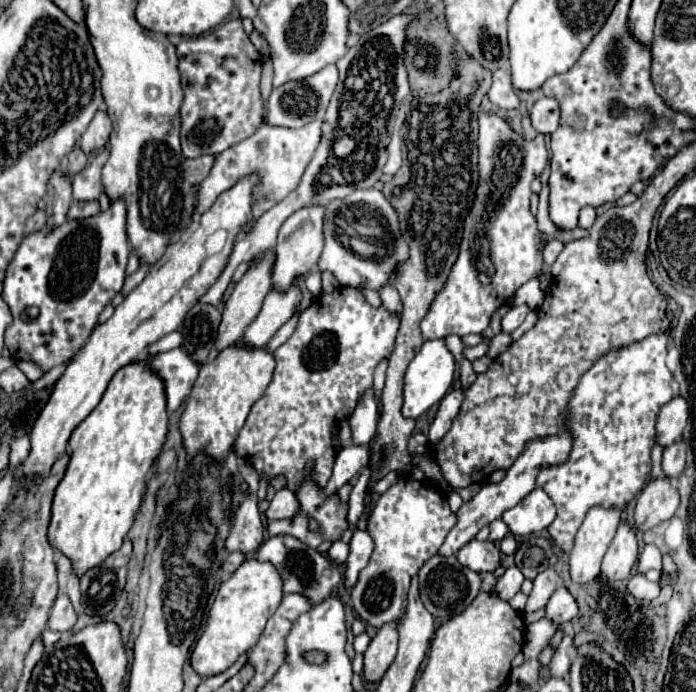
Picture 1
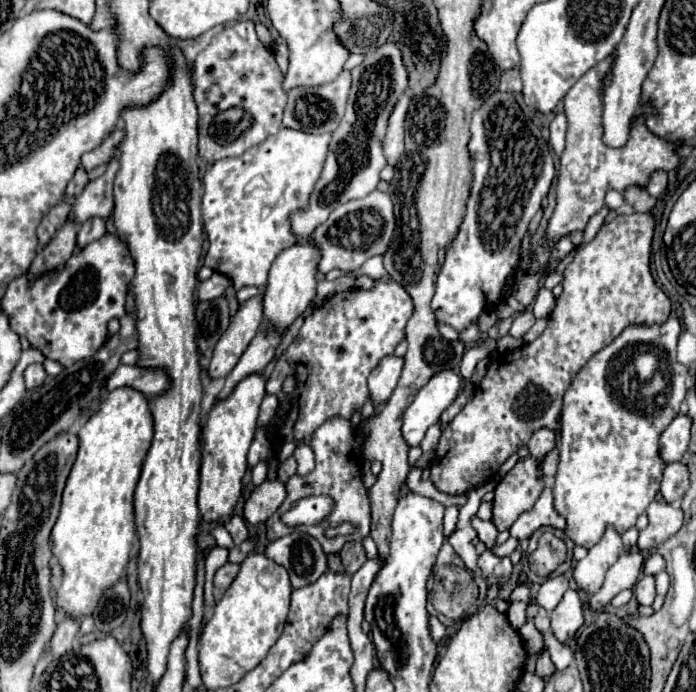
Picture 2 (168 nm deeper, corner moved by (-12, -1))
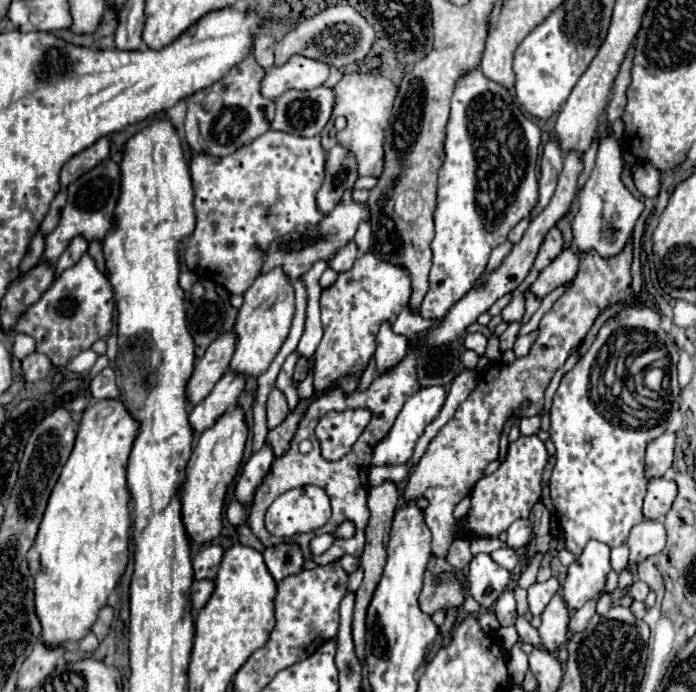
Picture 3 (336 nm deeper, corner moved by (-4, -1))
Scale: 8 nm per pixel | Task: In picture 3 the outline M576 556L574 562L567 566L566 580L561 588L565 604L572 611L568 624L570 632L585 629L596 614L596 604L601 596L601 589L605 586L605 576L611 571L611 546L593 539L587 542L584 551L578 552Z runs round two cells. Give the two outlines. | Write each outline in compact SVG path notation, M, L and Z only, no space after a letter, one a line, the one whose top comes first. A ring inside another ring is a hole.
M598 540L586 543L584 551L567 566L561 592L568 608L577 610L593 597L601 596L605 576L611 571L611 546Z
M593 597L588 602L581 605L577 610L573 610L571 613L571 618L569 620L569 631L580 632L581 629L585 629L589 624L592 616L596 614L596 607L599 597Z

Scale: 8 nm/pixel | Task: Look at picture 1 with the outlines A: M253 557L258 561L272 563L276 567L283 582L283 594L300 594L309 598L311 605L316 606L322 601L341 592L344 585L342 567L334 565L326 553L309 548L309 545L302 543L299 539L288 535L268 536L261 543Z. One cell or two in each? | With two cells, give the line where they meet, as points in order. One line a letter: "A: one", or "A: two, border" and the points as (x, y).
A: one

